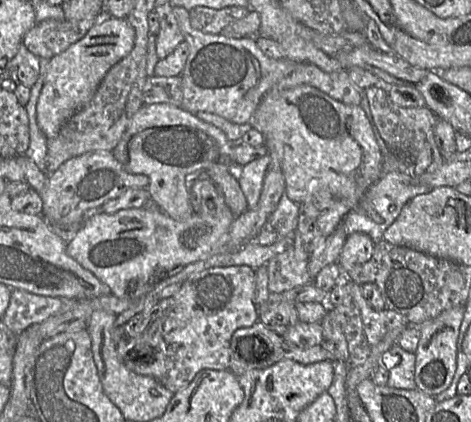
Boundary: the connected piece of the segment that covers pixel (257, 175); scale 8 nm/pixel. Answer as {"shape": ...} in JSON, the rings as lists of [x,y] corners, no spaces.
{"shape":[[[267,154],[246,164],[239,170],[238,180],[247,200],[248,209],[255,209],[259,204],[264,179],[270,162],[271,157]]]}

